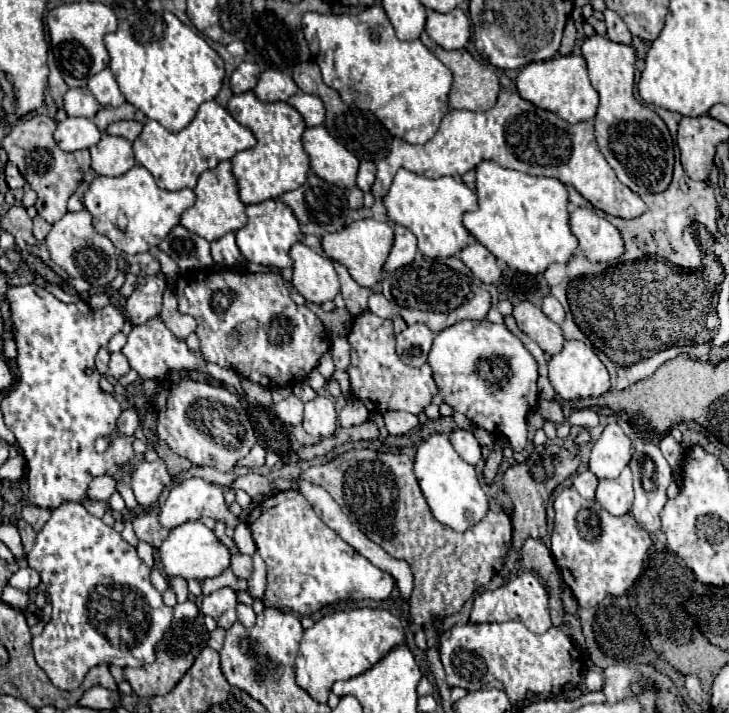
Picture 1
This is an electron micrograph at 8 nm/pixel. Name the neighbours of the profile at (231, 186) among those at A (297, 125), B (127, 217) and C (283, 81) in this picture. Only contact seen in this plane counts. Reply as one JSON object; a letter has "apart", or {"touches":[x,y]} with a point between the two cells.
{"A":{"touches":[236,182]},"B":{"touches":[189,207]},"C":"apart"}

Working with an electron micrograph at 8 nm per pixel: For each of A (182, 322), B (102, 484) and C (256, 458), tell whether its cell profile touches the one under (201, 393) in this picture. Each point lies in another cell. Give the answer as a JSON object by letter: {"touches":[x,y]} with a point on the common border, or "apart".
{"A":"apart","B":"apart","C":{"touches":[242,458]}}

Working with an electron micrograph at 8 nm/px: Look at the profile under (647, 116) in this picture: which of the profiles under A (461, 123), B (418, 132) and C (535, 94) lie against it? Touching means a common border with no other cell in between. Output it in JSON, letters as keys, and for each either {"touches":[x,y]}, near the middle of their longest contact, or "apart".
{"A":{"touches":[609,163]},"B":"apart","C":{"touches":[591,83]}}

